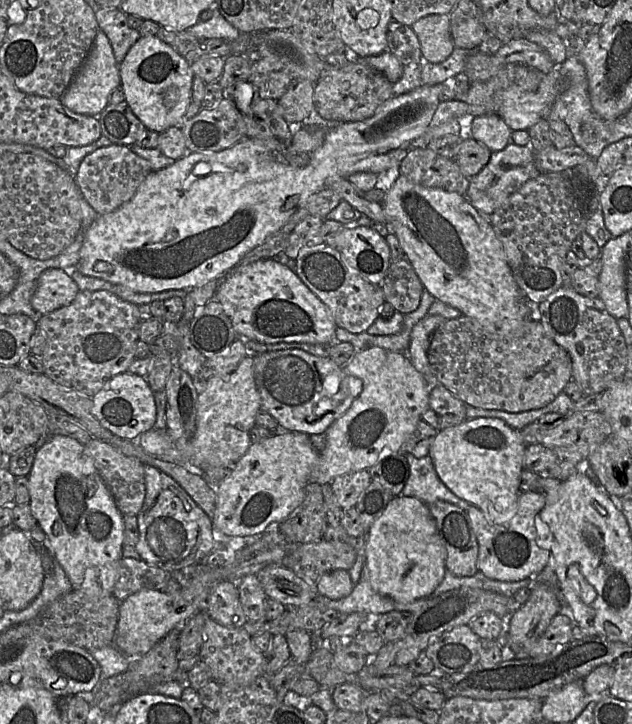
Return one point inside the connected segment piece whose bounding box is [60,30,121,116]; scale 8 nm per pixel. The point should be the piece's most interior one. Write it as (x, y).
(88, 94)

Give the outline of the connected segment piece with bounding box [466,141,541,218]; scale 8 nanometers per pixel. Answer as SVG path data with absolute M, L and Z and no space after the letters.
M511 141L503 150L492 152L487 165L479 174L470 178L466 198L481 214L488 218L523 184L539 175L541 173L535 165L534 150L531 146L519 146Z

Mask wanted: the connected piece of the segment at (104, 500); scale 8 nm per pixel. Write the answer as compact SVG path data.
M64 435L49 436L37 449L27 477L31 513L46 534L52 555L67 575L72 589L81 590L91 597L113 595L119 561L123 558L123 514L103 483L92 458L86 453L85 446Z

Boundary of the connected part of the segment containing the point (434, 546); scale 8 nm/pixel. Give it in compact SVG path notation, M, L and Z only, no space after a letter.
M396 496L366 533L365 565L372 588L408 603L429 596L446 572L446 551L428 505L415 497Z

